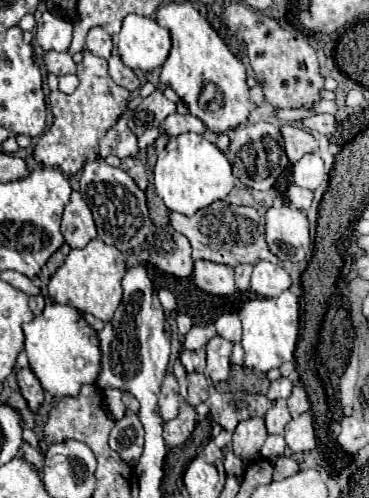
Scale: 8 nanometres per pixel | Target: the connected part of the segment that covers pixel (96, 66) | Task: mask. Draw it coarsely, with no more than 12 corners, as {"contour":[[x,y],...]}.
{"contour":[[84,50],[78,88],[50,92],[36,162],[76,174],[100,158],[130,92]]}

